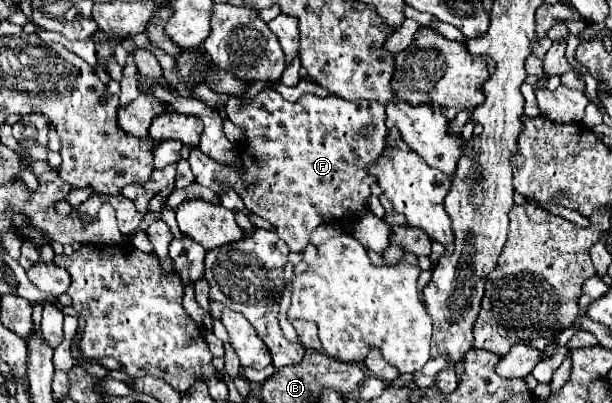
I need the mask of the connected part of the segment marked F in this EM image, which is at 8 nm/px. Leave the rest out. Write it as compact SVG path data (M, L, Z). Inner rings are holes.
M260 91L250 103L242 105L240 97L228 101L226 107L228 119L246 129L248 145L242 151L242 171L232 171L232 167L220 165L214 159L206 157L200 149L190 151L190 167L200 185L220 191L224 185L232 187L242 199L244 205L254 213L264 217L276 231L276 235L290 247L294 253L304 253L310 243L310 233L318 225L334 225L338 221L348 223L350 235L358 239L368 251L382 255L390 245L390 227L384 219L376 217L368 209L368 199L372 195L370 185L376 181L368 171L366 163L374 163L382 153L386 139L386 109L378 101L346 101L336 95L318 97L314 93L304 93L296 103L282 99L276 91ZM370 127L370 139L362 139L358 131Z

